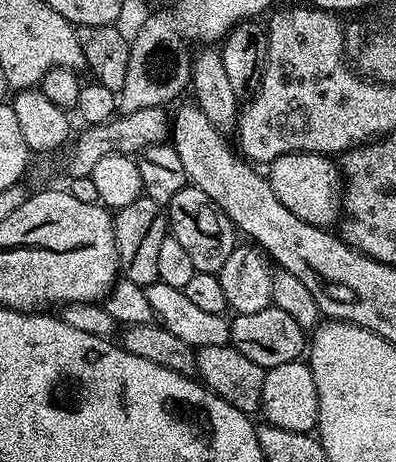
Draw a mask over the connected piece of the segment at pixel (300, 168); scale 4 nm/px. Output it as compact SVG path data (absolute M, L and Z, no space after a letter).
M283 154L278 156L270 164L266 177L269 184L274 188L274 196L294 212L302 220L306 220L311 226L331 227L337 221L342 210L342 174L337 163L331 157L322 154Z

